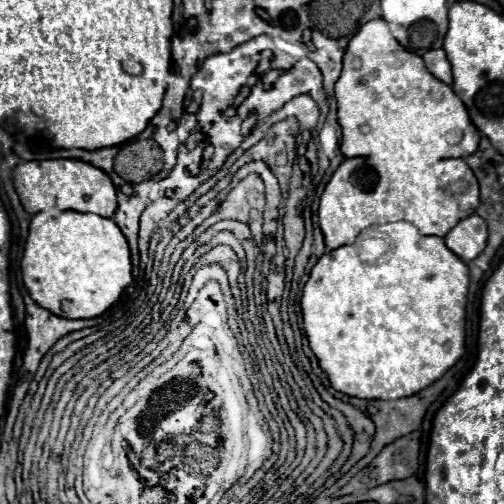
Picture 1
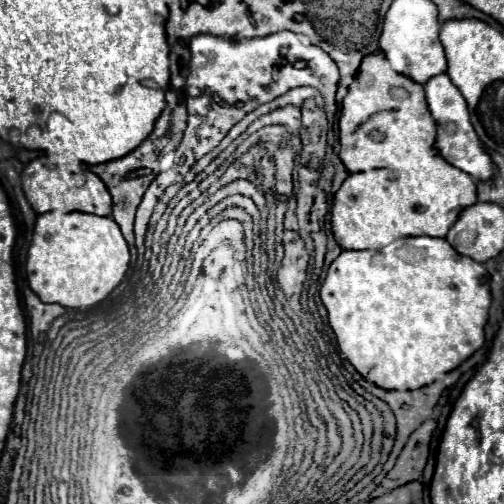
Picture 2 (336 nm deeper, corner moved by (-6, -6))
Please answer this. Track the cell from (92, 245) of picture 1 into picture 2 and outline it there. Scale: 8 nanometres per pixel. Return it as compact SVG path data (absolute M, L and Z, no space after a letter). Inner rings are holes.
M46 212L35 222L26 260L30 288L42 302L88 308L102 302L124 278L130 262L128 244L112 218L84 212Z

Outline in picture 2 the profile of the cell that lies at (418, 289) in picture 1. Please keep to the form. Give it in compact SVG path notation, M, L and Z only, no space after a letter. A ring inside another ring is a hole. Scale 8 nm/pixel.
M432 236L398 238L380 250L342 250L342 254L328 268L326 280L320 288L320 298L328 310L330 326L338 338L338 346L344 352L344 356L352 362L352 366L366 380L378 384L380 388L388 388L388 390L416 390L416 388L422 388L426 384L432 384L438 376L458 368L468 356L472 356L484 344L484 326L488 322L488 310L492 304L490 276L488 276L484 264L480 264L468 256L458 254L444 238L432 238Z

